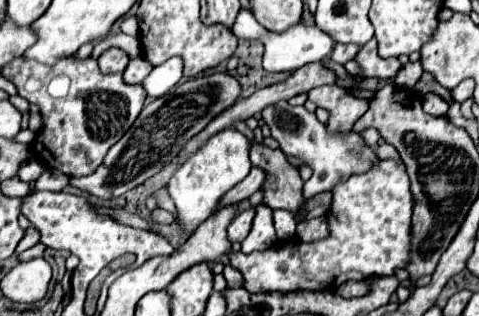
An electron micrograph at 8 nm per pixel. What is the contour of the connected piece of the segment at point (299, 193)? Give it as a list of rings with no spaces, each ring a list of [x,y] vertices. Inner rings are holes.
[[[251,142],[251,162],[267,172],[267,180],[263,184],[263,202],[273,210],[283,208],[293,214],[303,206],[303,180],[299,170],[289,164],[287,156],[281,150],[273,150],[265,144]]]

